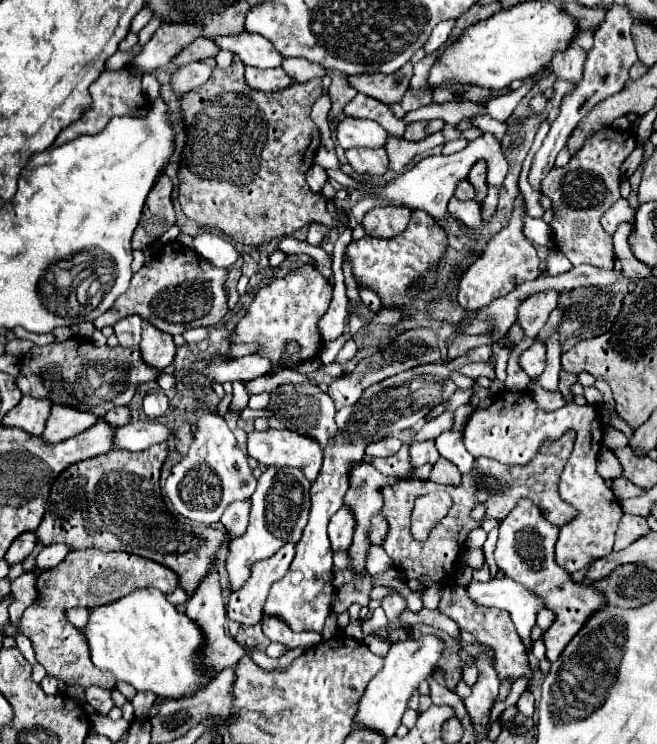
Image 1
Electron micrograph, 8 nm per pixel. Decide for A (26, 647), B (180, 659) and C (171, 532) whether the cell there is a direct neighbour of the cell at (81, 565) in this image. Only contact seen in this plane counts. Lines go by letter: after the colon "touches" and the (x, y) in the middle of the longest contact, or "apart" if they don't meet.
A: touches (31, 642)
B: touches (131, 593)
C: touches (135, 554)

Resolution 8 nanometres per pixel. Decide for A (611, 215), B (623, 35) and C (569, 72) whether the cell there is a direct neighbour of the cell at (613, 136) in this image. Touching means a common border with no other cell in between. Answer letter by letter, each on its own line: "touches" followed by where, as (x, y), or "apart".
A: touches (604, 214)
B: touches (544, 176)
C: apart

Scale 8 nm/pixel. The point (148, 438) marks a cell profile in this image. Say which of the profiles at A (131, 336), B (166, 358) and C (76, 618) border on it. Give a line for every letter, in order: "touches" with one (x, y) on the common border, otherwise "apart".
A: apart
B: apart
C: apart

